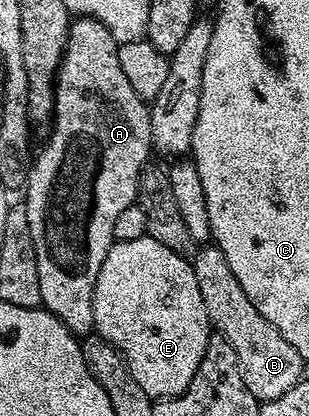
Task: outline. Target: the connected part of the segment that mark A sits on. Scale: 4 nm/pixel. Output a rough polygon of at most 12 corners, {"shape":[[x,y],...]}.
{"shape":[[75,17],[26,171],[42,306],[75,336],[151,157],[114,39]]}

